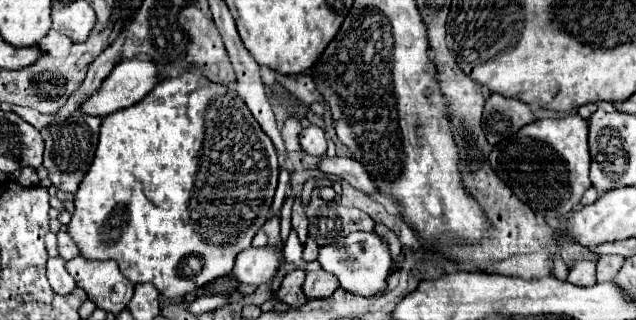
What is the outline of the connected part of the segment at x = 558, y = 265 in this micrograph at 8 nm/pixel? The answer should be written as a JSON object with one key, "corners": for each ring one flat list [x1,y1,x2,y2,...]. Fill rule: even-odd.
{"corners":[[559,250,554,254,553,265,553,275,559,280,566,281,569,269,563,261]]}

